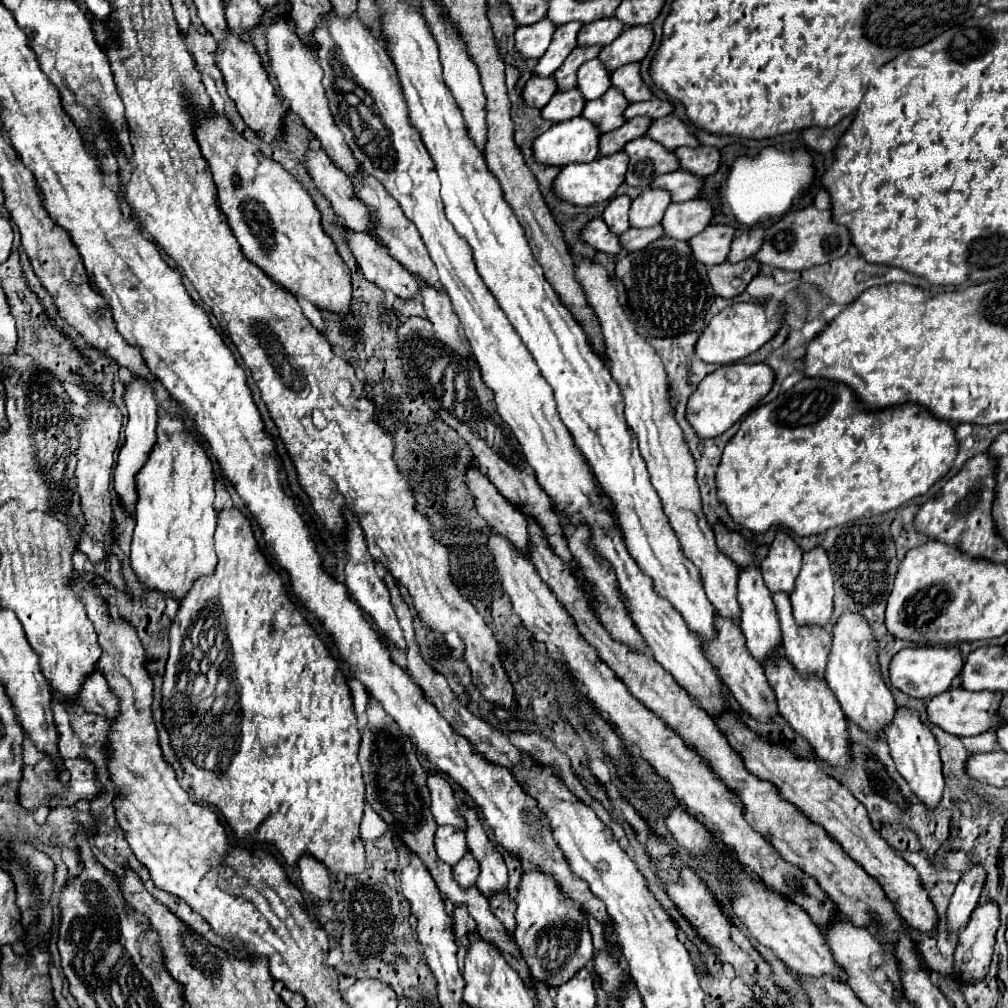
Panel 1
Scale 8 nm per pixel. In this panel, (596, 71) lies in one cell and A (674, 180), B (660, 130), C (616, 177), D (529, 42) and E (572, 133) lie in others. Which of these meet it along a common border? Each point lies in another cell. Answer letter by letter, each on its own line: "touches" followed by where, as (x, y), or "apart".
A: apart
B: apart
C: apart
D: apart
E: apart

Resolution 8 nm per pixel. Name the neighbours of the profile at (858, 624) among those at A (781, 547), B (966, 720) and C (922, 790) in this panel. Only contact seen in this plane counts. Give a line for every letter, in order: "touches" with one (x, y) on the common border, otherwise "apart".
A: apart
B: apart
C: touches (889, 721)

